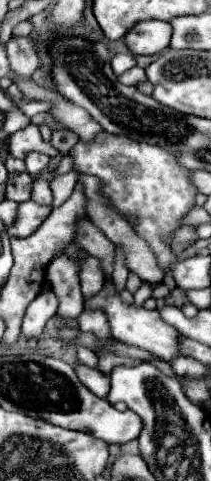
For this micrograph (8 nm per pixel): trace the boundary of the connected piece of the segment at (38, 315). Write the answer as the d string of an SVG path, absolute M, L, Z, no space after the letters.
M52 289L46 293L40 293L26 309L24 323L22 323L24 337L40 335L46 321L56 313L56 309L58 309L56 305L58 305L58 301L56 301L56 293L52 293Z

